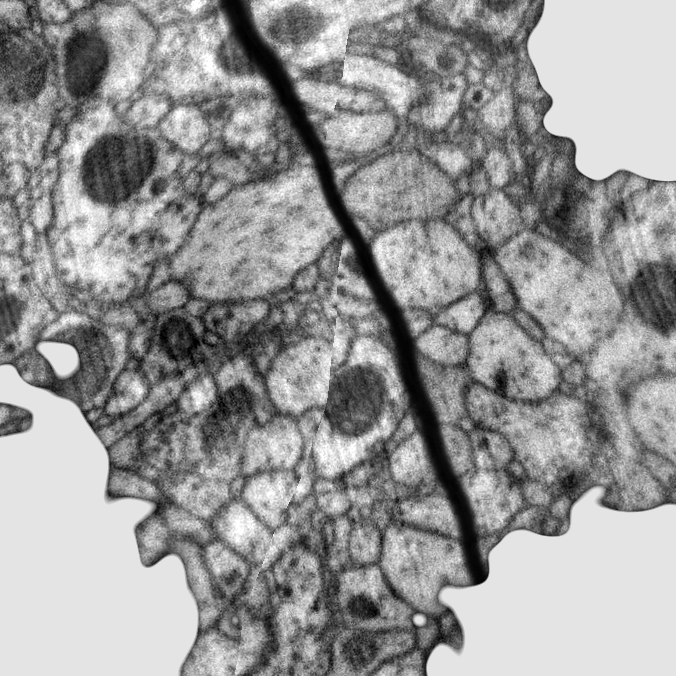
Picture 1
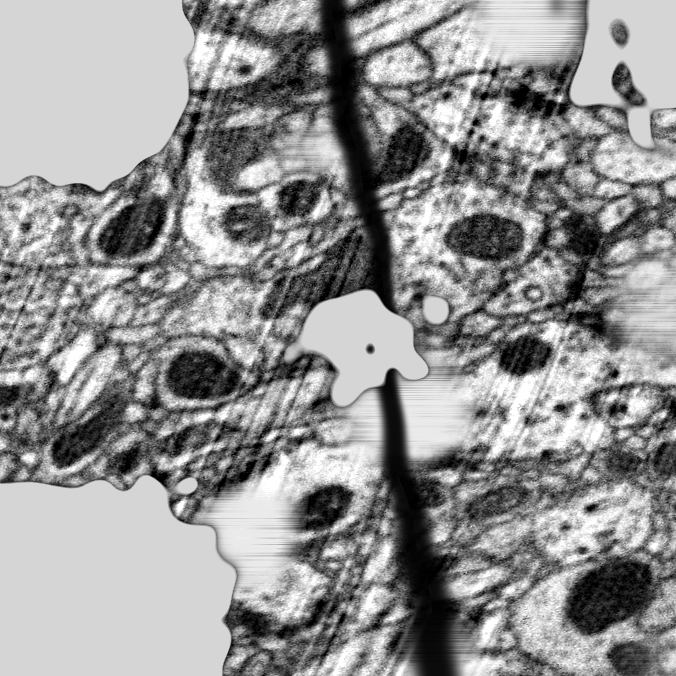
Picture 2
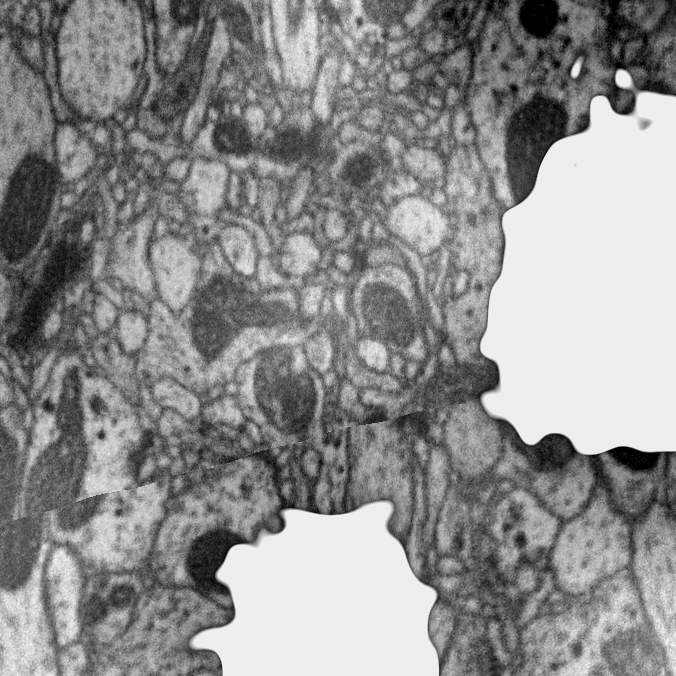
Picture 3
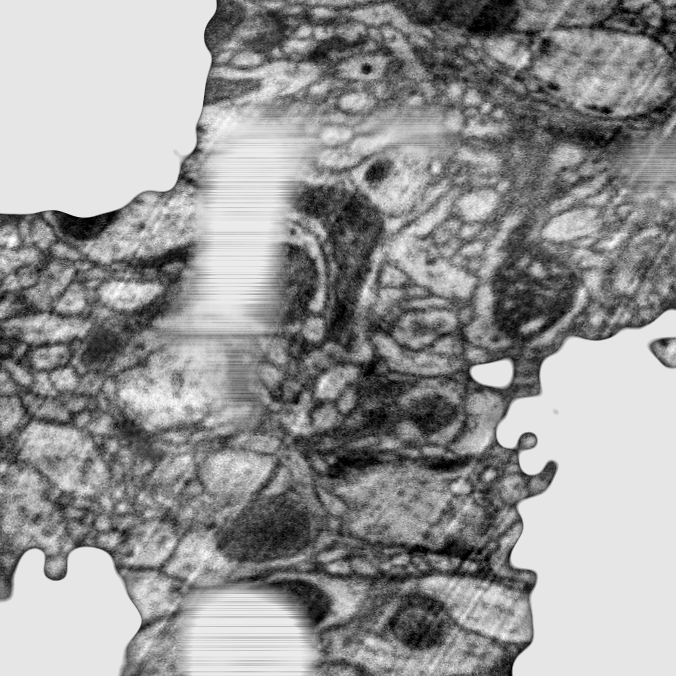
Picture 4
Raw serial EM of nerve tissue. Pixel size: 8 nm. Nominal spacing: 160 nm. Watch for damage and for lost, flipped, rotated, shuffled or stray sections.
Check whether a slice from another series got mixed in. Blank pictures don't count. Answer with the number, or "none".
1

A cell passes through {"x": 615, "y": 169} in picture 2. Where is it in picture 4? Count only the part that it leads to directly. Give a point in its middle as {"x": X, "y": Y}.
{"x": 67, "y": 458}

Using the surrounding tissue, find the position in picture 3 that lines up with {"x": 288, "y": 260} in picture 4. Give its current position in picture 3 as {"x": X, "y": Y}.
{"x": 265, "y": 378}

